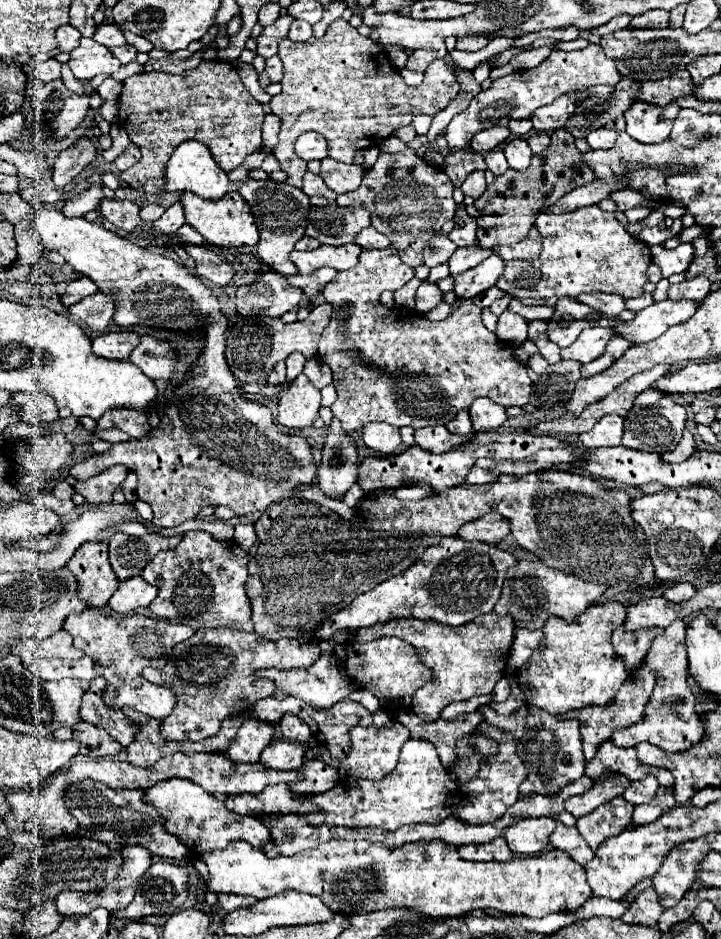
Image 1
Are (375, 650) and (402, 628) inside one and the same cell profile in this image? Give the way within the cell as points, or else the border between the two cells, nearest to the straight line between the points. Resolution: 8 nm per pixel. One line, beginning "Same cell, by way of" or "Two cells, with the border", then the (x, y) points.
Two cells, with the border (347, 643), (369, 643), (382, 637), (403, 639), (416, 648), (422, 663), (429, 667), (433, 674)

